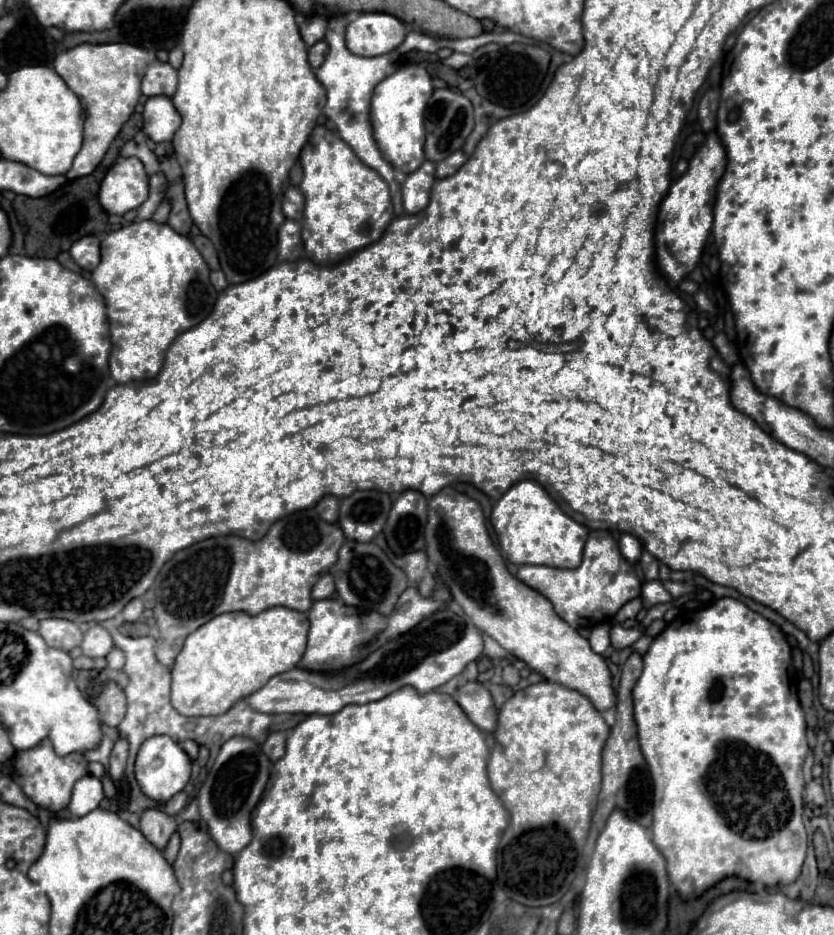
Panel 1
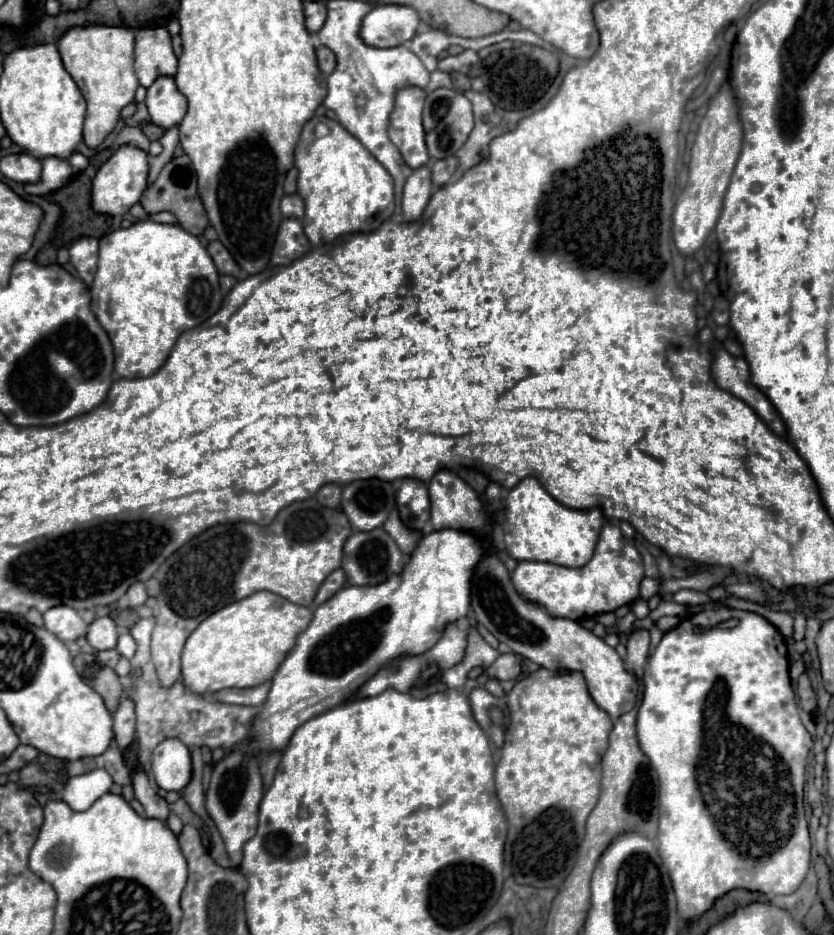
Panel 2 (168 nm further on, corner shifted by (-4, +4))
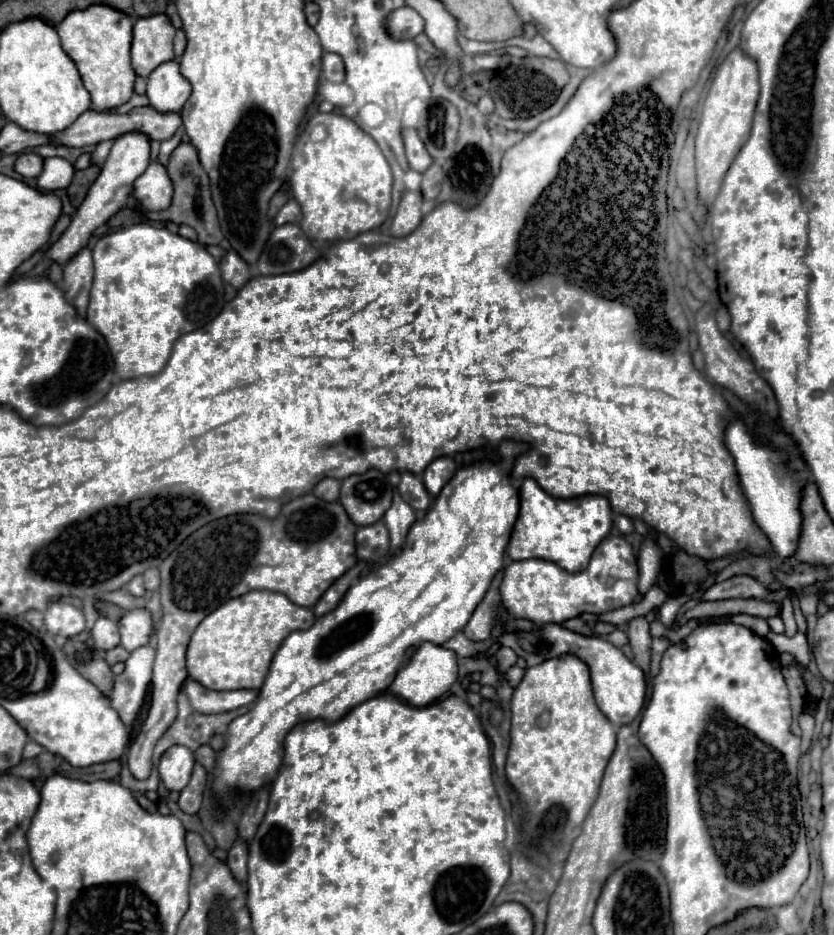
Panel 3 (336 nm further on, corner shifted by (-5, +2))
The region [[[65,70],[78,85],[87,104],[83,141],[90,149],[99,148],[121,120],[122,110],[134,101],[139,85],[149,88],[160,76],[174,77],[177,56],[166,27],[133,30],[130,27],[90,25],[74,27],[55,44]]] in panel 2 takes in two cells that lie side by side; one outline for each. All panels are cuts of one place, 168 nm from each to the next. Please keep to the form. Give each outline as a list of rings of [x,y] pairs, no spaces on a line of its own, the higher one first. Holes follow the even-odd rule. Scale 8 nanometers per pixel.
[[[90,25],[74,27],[55,44],[65,70],[78,85],[87,104],[83,141],[90,149],[99,148],[121,120],[122,110],[134,101],[139,86],[136,77],[135,33],[130,27]]]
[[[166,27],[136,30],[134,68],[139,85],[147,89],[160,76],[174,77],[177,64]]]

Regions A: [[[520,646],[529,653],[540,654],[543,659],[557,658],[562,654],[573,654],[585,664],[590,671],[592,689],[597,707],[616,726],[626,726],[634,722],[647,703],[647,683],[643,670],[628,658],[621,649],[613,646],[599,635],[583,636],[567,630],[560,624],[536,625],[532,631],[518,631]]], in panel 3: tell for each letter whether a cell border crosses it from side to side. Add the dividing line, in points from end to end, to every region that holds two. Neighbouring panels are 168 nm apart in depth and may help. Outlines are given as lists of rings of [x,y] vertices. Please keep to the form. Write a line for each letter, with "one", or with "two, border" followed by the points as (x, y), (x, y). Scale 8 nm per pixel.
A: one

